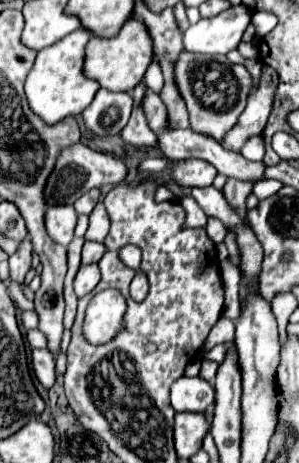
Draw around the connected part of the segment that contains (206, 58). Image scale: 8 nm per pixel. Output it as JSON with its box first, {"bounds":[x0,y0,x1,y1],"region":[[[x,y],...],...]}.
{"bounds":[174,50,252,142],"region":[[[182,50],[174,62],[174,82],[186,102],[190,128],[200,134],[210,134],[218,142],[236,124],[246,106],[248,90],[252,86],[252,78],[246,66],[232,64],[226,60],[226,56],[220,54],[188,54],[188,50]]]}

